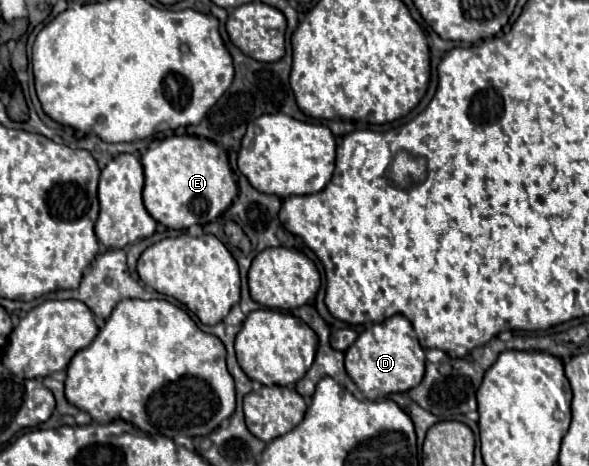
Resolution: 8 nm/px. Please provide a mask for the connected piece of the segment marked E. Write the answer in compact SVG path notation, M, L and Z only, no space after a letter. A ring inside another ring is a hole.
M172 135L159 140L141 156L143 164L143 204L147 212L167 228L183 230L191 224L209 224L229 208L237 196L227 150L207 138Z

